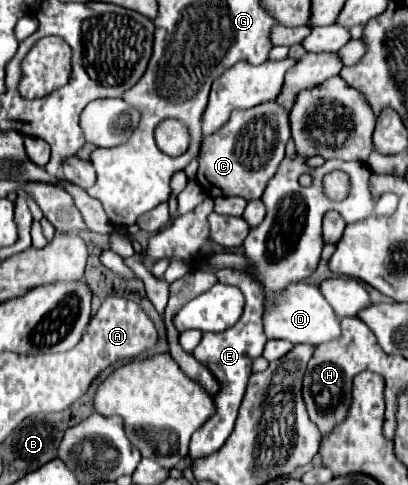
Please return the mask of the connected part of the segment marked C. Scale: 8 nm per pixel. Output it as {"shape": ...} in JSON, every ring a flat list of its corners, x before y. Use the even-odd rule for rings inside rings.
{"shape":[[264,102,250,110,234,110,230,120,212,136,206,136,202,142,196,180,214,198,238,194,248,202,258,200,284,158,288,138,288,112,280,104]]}

